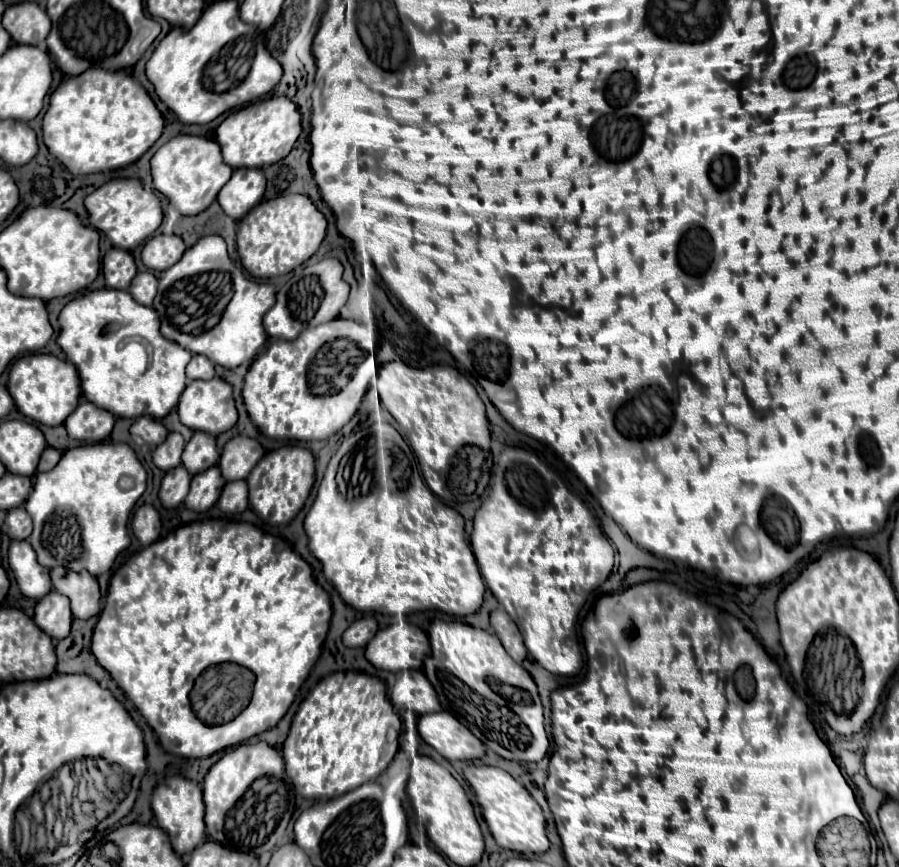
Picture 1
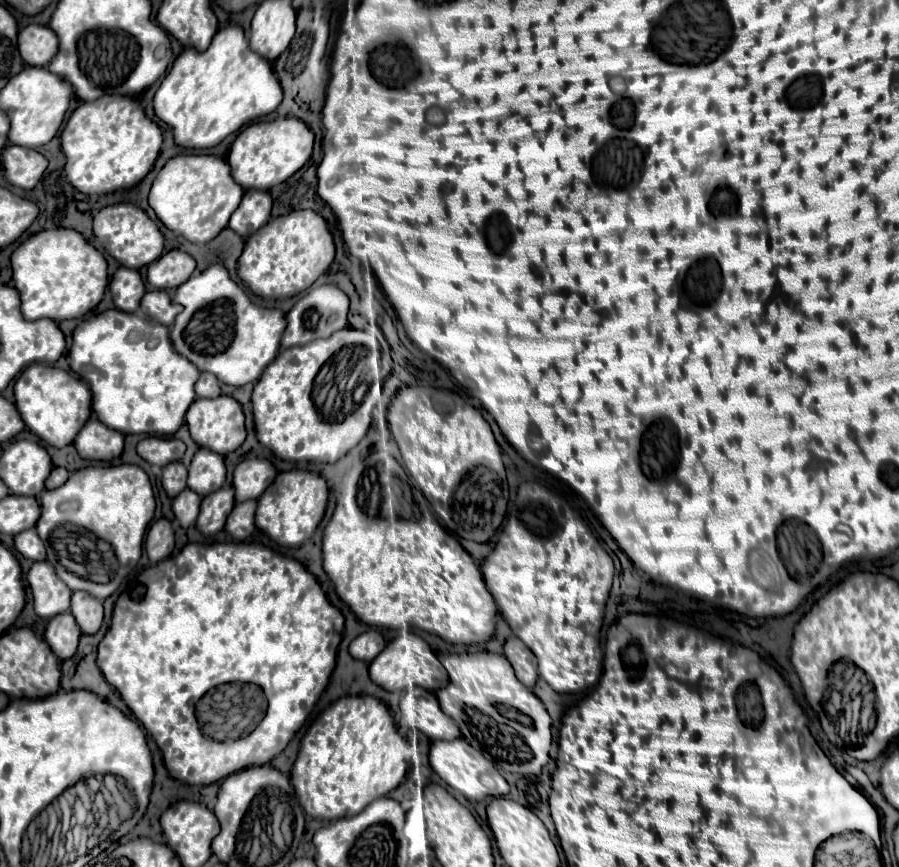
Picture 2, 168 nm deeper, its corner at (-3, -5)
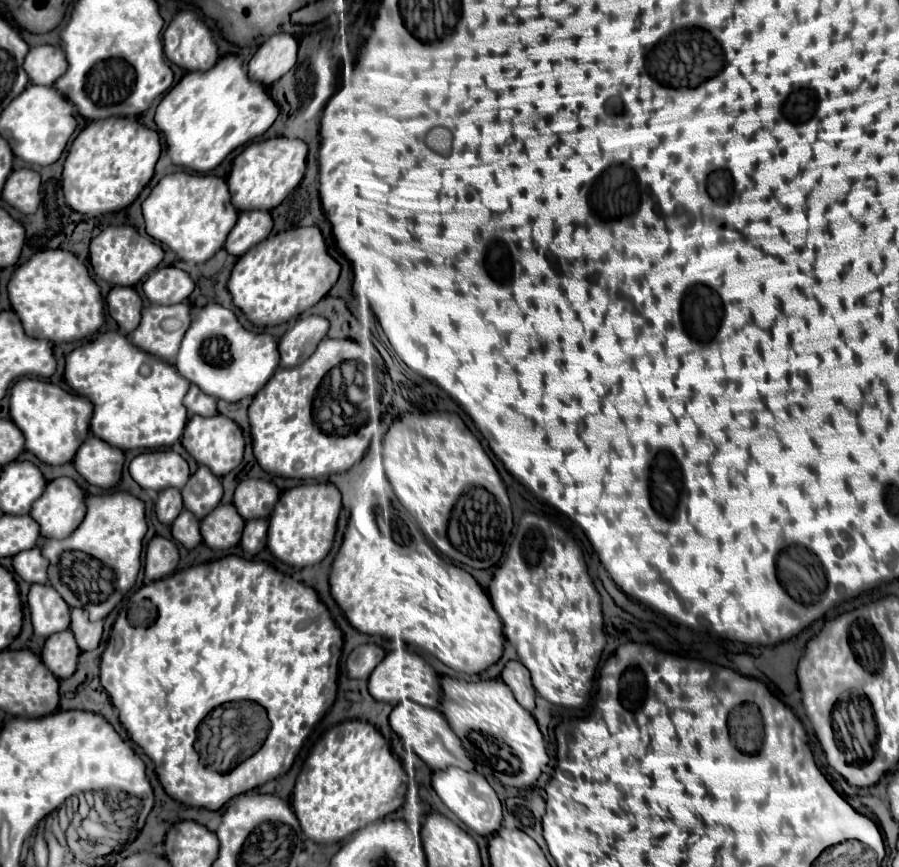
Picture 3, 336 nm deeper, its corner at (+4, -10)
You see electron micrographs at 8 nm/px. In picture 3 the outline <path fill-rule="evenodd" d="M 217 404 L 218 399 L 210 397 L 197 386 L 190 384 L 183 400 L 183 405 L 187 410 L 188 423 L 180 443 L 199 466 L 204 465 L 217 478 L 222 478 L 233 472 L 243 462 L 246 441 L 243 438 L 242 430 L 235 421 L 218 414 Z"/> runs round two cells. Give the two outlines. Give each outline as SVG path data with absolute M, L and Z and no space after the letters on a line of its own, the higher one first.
M190 384L183 400L183 405L187 410L188 418L194 417L194 415L214 417L214 415L218 415L217 404L218 399L203 393L201 389L192 384Z
M218 414L214 415L214 417L194 415L194 417L188 418L180 443L185 448L185 451L197 461L199 466L204 465L217 478L222 478L233 472L243 462L243 451L245 451L246 446L243 437L239 425L225 417L225 415Z

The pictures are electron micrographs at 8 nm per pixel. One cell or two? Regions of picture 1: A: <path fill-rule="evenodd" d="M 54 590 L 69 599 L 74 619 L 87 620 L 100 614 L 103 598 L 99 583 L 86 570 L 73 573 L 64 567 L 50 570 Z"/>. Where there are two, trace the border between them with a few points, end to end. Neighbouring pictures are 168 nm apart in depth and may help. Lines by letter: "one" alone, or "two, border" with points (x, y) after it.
A: one

